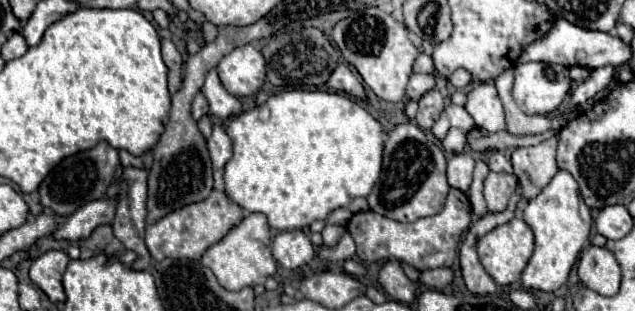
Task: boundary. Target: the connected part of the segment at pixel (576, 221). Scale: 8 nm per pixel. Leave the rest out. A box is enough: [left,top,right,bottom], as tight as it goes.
[522,171,592,291]

